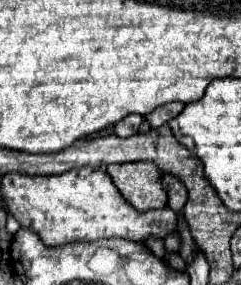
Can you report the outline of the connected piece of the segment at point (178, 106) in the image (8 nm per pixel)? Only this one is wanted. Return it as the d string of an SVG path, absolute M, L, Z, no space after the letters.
M166 103L166 105L158 107L158 109L154 109L150 115L146 115L146 121L150 123L152 129L158 129L164 123L168 123L170 119L174 119L182 109L184 109L182 103Z

